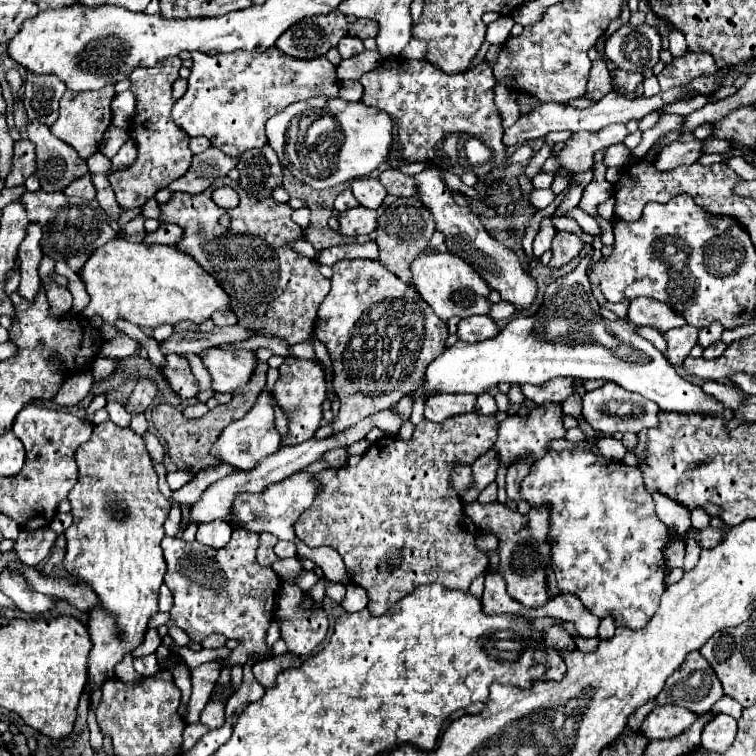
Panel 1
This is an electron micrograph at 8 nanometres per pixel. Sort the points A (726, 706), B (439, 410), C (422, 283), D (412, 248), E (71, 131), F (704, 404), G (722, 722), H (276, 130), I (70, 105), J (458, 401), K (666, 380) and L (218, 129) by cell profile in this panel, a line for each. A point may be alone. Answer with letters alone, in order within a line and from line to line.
A
B J
C
D
E I
F K
G
H
L

